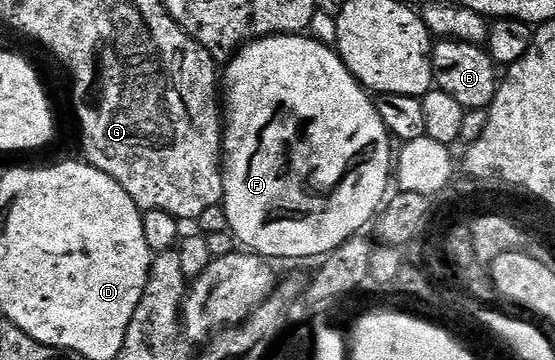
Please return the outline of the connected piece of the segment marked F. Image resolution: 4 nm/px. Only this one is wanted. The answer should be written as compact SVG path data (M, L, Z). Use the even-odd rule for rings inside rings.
M303 34L298 35L270 35L267 39L258 39L251 43L244 44L231 59L227 60L225 69L222 71L222 130L224 132L224 145L222 148L222 174L224 177L224 198L222 200L222 206L226 217L228 218L228 226L231 234L236 234L236 239L241 243L241 248L247 249L251 254L259 255L268 261L277 261L276 259L312 259L315 255L319 257L327 256L329 253L336 250L336 248L342 246L347 239L352 238L353 235L359 235L365 229L364 226L371 224L373 220L377 218L378 212L381 210L382 204L385 202L388 191L388 179L393 178L394 175L394 146L393 140L388 134L386 125L382 121L382 117L378 113L375 102L370 98L369 92L365 88L361 87L356 79L348 72L348 67L340 59L339 54L331 46L325 45L315 38L305 37Z

